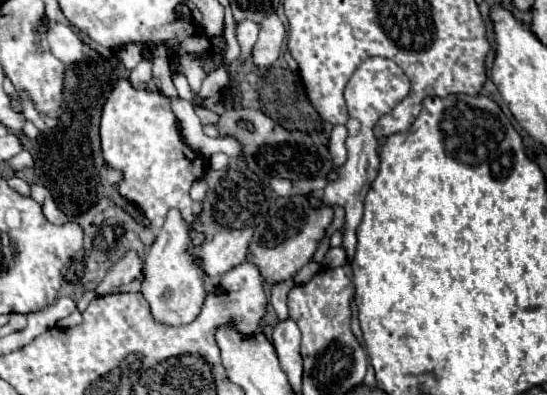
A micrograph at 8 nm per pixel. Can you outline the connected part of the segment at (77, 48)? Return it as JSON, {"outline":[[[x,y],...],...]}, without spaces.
{"outline":[[[50,23],[46,41],[50,45],[50,51],[56,59],[60,59],[64,65],[72,65],[74,61],[84,59],[84,43],[78,39],[78,35],[62,23]]]}

